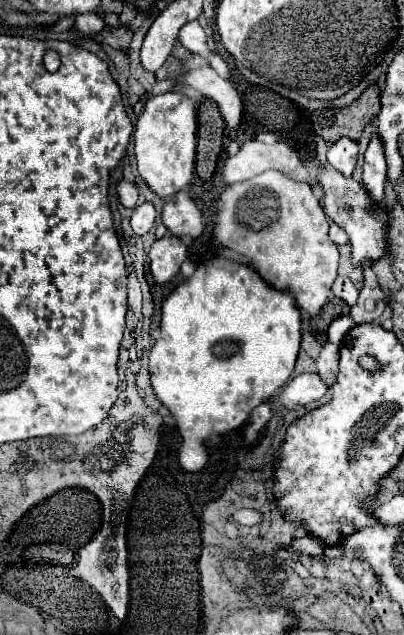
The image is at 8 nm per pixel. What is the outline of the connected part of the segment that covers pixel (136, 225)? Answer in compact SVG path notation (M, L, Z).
M143 203L133 209L131 215L131 229L135 235L145 235L155 221L155 207L151 203Z

